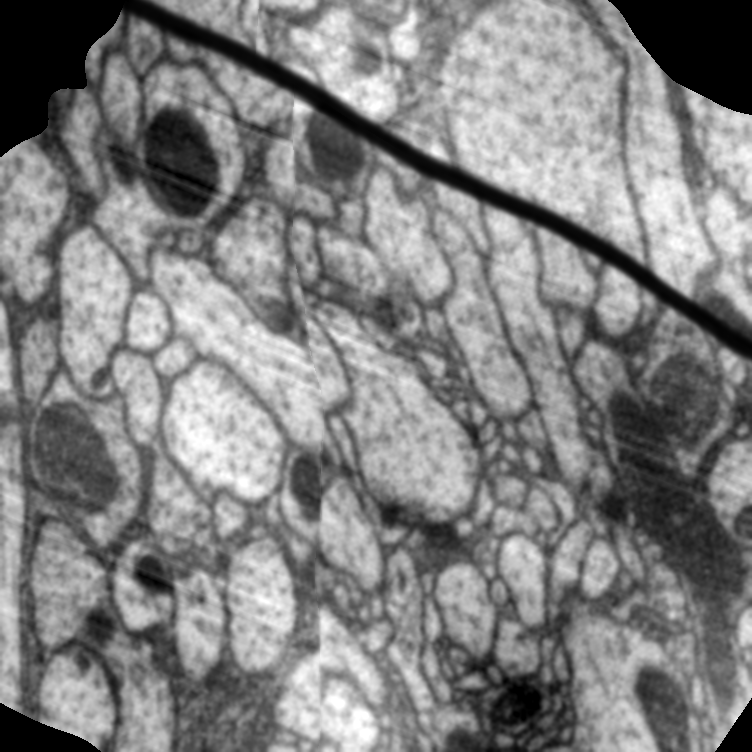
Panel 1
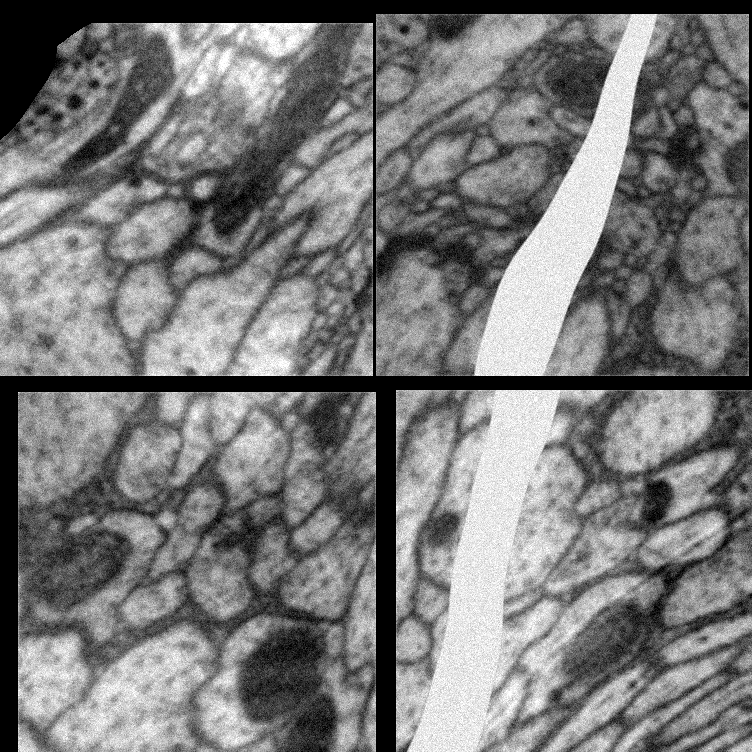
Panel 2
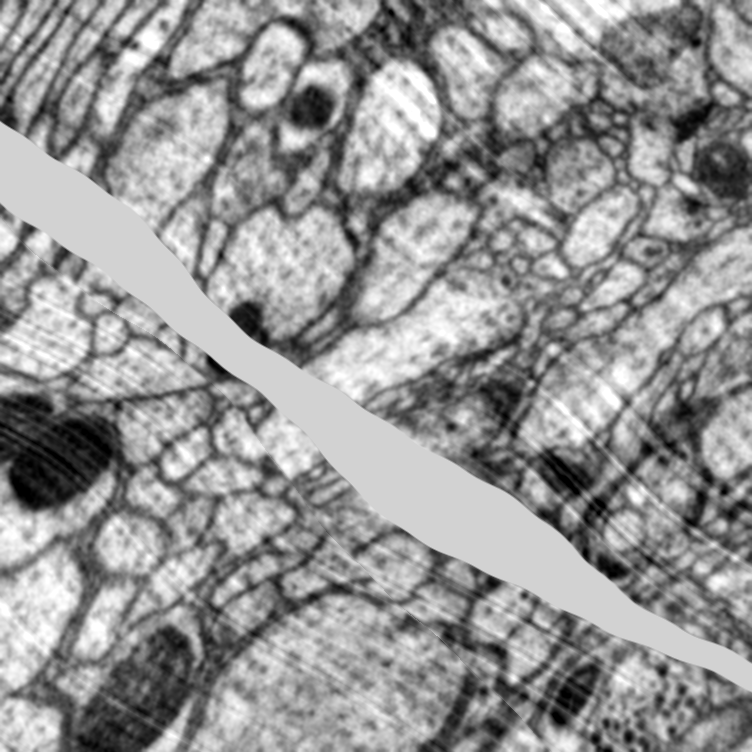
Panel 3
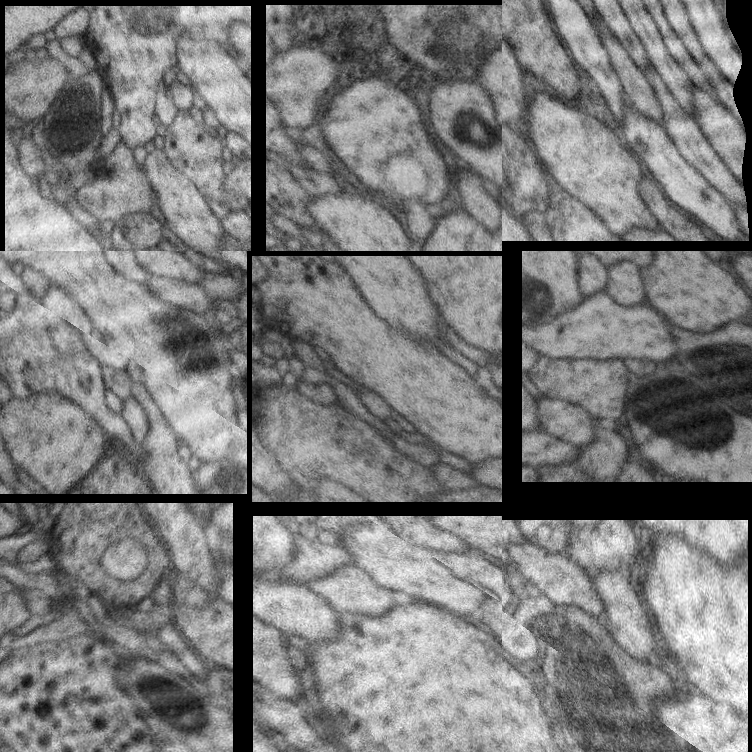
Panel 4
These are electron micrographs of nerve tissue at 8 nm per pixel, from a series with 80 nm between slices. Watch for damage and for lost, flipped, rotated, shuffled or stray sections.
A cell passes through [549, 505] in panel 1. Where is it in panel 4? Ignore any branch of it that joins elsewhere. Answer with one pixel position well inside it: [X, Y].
[194, 297]

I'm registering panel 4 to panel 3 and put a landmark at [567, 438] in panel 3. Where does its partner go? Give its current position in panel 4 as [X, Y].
[215, 446]

